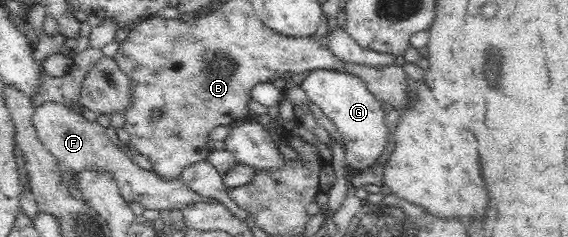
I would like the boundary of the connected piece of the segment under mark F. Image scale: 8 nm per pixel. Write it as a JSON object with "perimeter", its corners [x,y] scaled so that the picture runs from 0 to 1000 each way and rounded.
{"perimeter":[[[79,430],[70,439],[60,464],[60,527],[69,565],[69,586],[74,595],[76,620],[102,679],[104,696],[116,709],[116,717],[129,717],[134,738],[143,734],[150,713],[153,717],[180,717],[181,730],[194,730],[201,747],[202,781],[206,785],[210,819],[217,848],[224,861],[236,857],[252,869],[257,886],[278,890],[322,890],[326,878],[340,861],[391,861],[370,827],[354,827],[336,806],[319,759],[289,759],[273,726],[255,717],[245,705],[234,675],[225,662],[213,624],[204,616],[185,565],[187,540],[174,527],[169,511],[155,511],[143,481],[132,481],[121,451],[100,430]]]}

